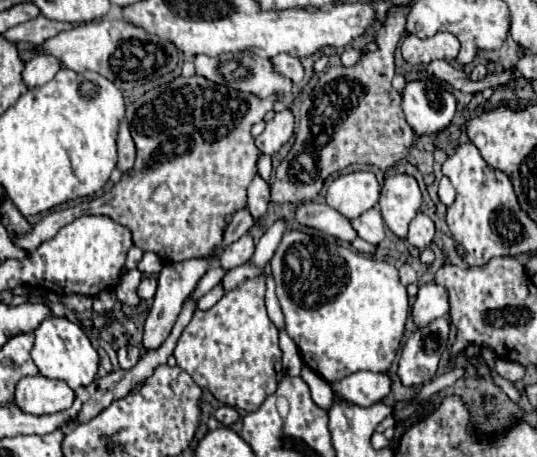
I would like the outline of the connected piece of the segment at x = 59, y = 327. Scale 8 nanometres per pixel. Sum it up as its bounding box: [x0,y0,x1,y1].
[31,316,99,390]

